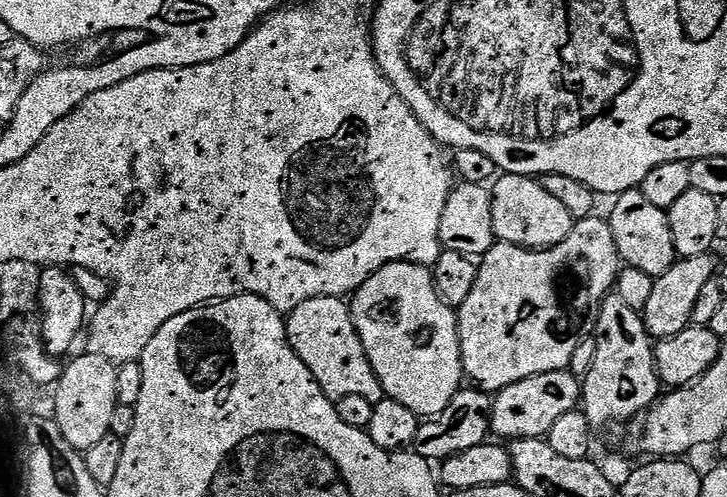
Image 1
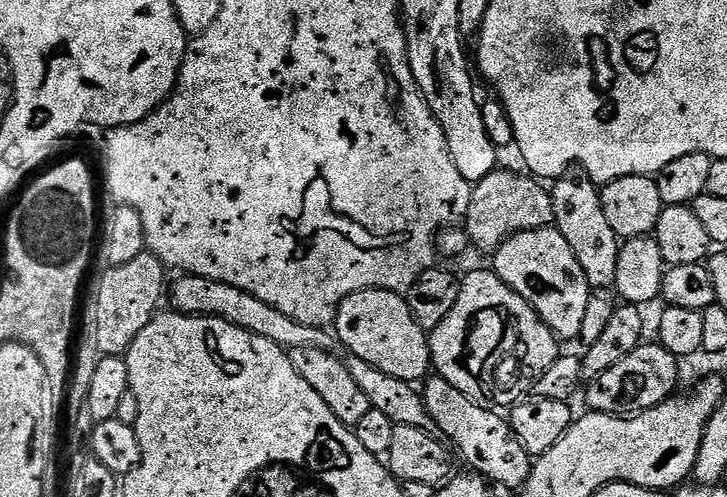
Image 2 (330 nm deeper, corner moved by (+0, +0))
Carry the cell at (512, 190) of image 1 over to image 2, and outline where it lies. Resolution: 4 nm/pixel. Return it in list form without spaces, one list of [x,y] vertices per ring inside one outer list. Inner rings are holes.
[[[554,226],[516,232],[494,253],[494,271],[536,311],[561,341],[575,341],[582,330],[582,317],[590,295],[588,279],[570,250],[570,242]]]

